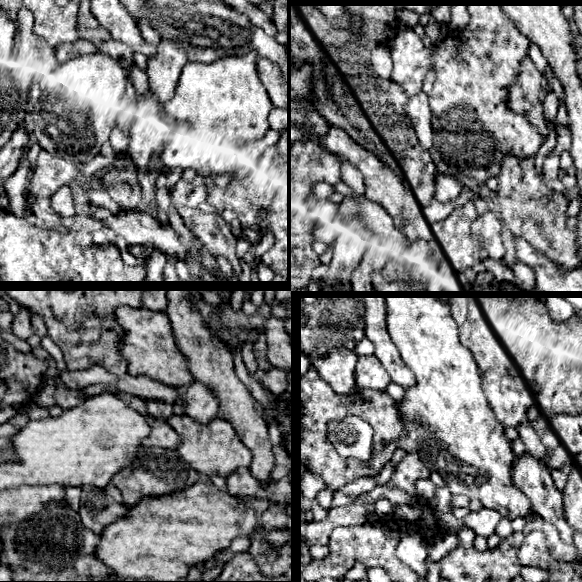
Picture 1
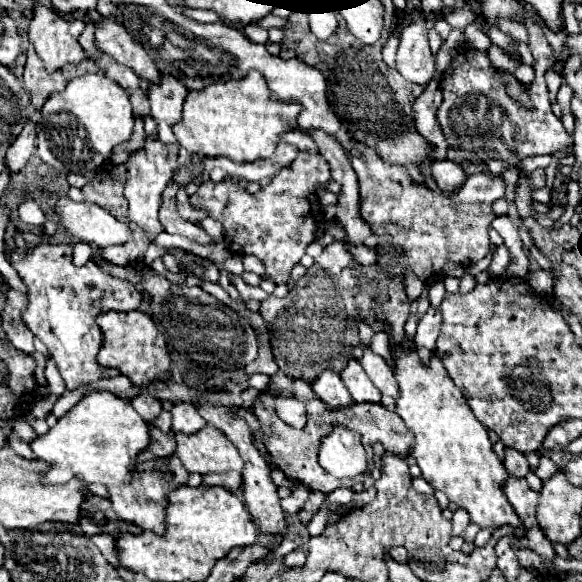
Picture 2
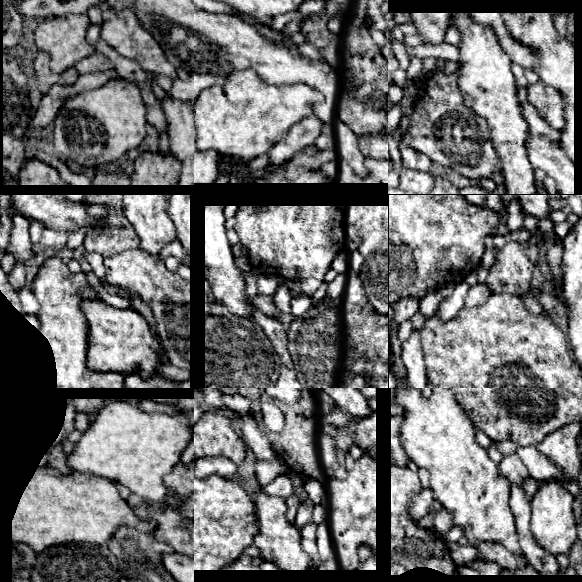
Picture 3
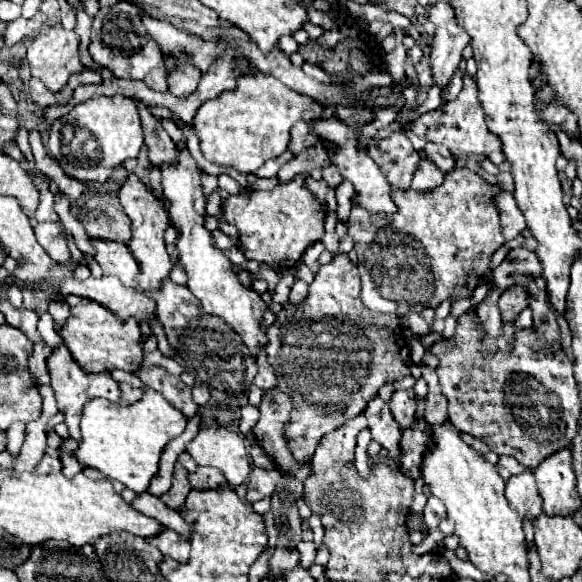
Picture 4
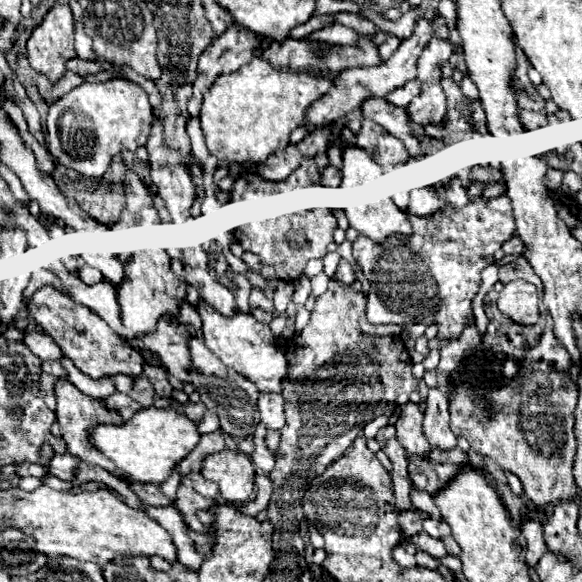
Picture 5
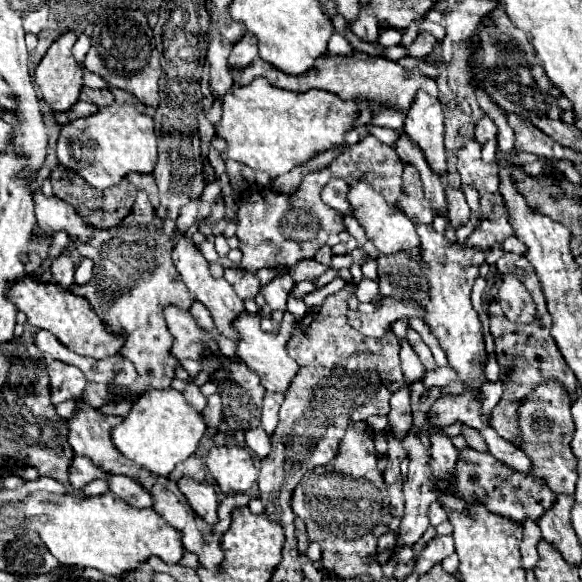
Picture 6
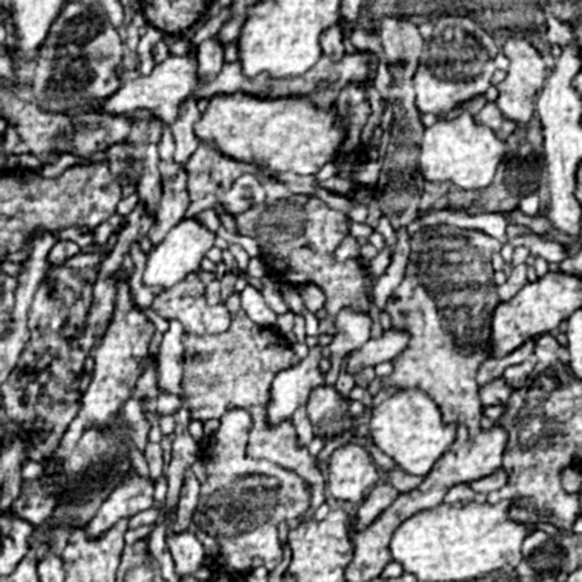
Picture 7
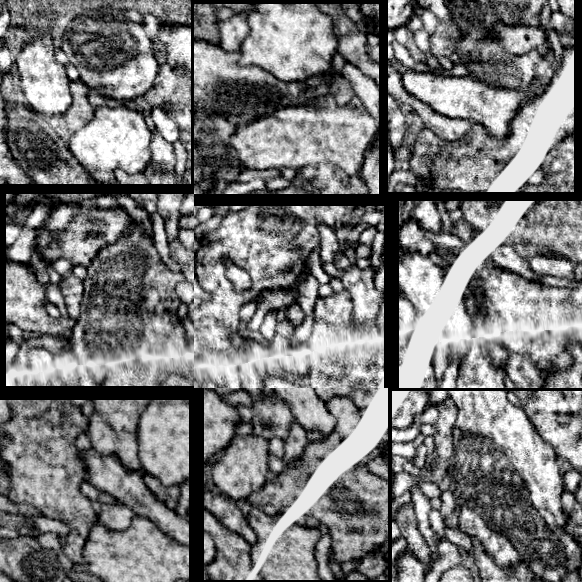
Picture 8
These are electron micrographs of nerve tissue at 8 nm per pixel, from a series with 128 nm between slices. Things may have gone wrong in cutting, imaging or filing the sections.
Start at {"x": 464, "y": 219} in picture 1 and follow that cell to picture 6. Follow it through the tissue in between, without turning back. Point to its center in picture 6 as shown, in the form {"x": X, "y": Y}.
{"x": 442, "y": 280}

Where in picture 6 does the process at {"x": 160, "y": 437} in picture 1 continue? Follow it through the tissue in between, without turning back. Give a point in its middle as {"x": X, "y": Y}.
{"x": 203, "y": 498}

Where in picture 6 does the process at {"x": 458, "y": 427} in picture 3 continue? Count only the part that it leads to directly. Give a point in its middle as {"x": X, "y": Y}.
{"x": 490, "y": 563}

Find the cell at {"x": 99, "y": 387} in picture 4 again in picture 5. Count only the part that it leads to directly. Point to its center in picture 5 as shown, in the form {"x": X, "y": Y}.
{"x": 77, "y": 412}

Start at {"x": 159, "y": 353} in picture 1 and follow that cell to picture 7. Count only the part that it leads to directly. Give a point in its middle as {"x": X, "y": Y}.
{"x": 539, "y": 307}

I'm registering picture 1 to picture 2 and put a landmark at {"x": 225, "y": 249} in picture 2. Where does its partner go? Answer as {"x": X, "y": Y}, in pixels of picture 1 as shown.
{"x": 231, "y": 237}

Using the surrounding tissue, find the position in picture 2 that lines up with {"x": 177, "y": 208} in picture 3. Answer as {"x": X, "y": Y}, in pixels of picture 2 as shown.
{"x": 175, "y": 207}

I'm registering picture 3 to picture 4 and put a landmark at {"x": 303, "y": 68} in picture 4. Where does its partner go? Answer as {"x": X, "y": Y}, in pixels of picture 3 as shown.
{"x": 319, "y": 57}

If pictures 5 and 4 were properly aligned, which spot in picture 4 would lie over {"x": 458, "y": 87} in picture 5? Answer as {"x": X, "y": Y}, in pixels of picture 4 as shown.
{"x": 461, "y": 98}

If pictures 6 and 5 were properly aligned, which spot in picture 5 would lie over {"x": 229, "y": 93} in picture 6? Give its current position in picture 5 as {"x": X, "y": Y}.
{"x": 224, "y": 75}

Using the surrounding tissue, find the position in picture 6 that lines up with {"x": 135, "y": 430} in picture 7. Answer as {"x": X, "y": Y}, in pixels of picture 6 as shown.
{"x": 446, "y": 430}

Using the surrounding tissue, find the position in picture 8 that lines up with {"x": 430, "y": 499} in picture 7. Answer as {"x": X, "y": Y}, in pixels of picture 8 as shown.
{"x": 149, "y": 509}

